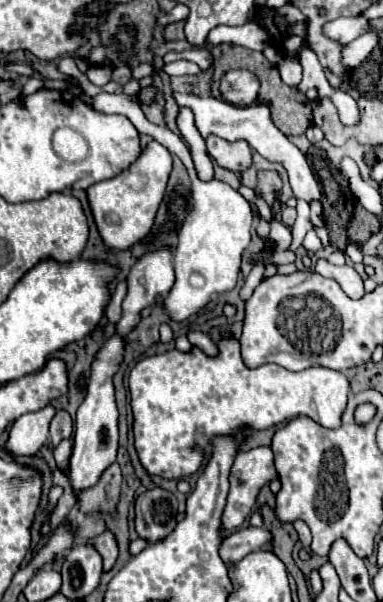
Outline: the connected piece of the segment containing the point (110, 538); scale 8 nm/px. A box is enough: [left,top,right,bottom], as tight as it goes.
[86,531,118,573]

